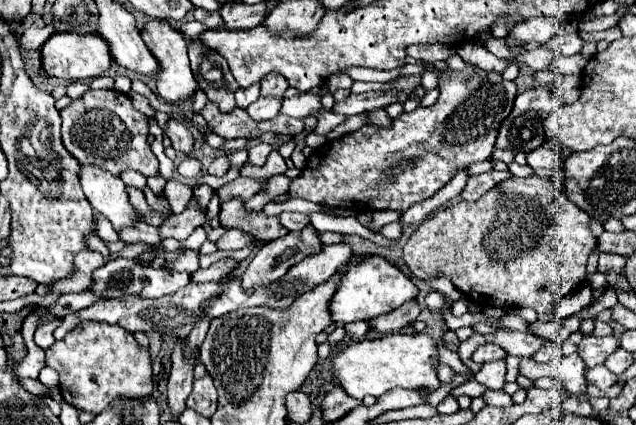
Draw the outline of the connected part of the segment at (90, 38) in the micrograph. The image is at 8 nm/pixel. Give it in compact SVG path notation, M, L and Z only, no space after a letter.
M56 33L42 45L42 69L50 77L64 81L92 81L110 69L112 53L108 41L102 35L80 35L80 33Z

